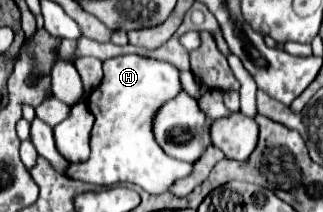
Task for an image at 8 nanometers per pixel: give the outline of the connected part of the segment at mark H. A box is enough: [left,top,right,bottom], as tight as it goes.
[66,56,194,196]

